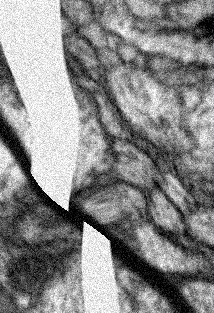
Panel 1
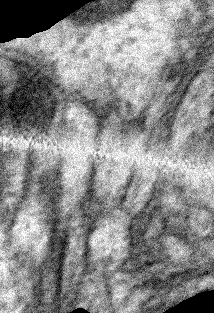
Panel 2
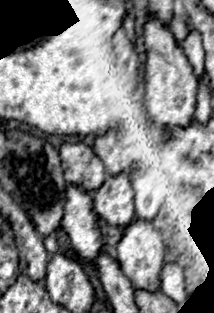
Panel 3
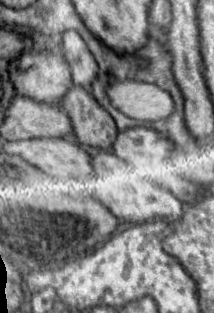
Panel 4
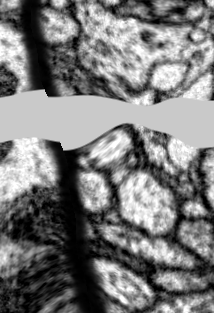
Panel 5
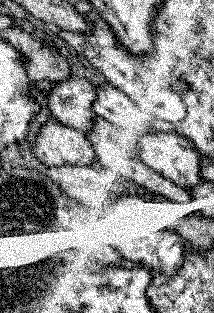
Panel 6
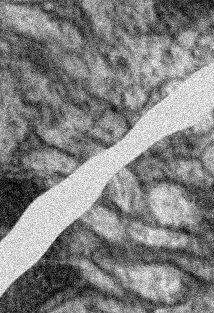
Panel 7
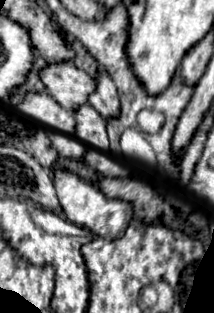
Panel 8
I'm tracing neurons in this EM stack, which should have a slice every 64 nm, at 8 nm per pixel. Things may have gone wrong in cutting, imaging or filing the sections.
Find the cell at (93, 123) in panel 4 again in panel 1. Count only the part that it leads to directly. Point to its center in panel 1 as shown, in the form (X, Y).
(167, 218)

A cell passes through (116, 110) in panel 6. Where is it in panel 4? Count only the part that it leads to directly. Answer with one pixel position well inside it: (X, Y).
(83, 66)

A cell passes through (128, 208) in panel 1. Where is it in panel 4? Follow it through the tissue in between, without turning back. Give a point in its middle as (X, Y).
(29, 120)

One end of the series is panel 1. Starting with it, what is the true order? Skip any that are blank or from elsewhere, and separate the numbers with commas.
1, 3, 2, 5, 7, 6, 8, 4

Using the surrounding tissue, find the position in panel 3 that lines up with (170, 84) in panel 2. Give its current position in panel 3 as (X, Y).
(121, 51)

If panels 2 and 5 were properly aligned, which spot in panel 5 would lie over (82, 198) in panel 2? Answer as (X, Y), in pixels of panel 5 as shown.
(108, 230)

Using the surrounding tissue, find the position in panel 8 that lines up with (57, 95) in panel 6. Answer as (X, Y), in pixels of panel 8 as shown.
(63, 84)

